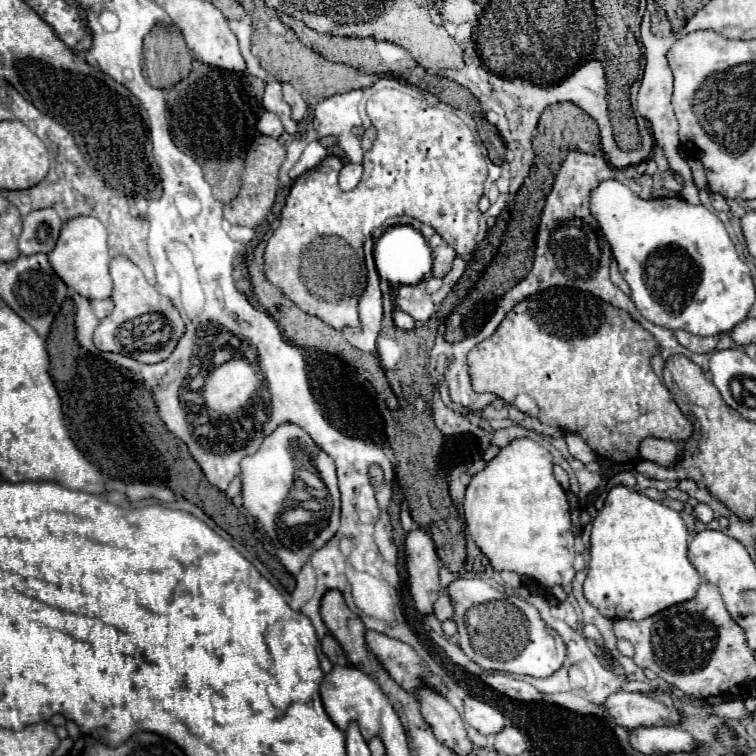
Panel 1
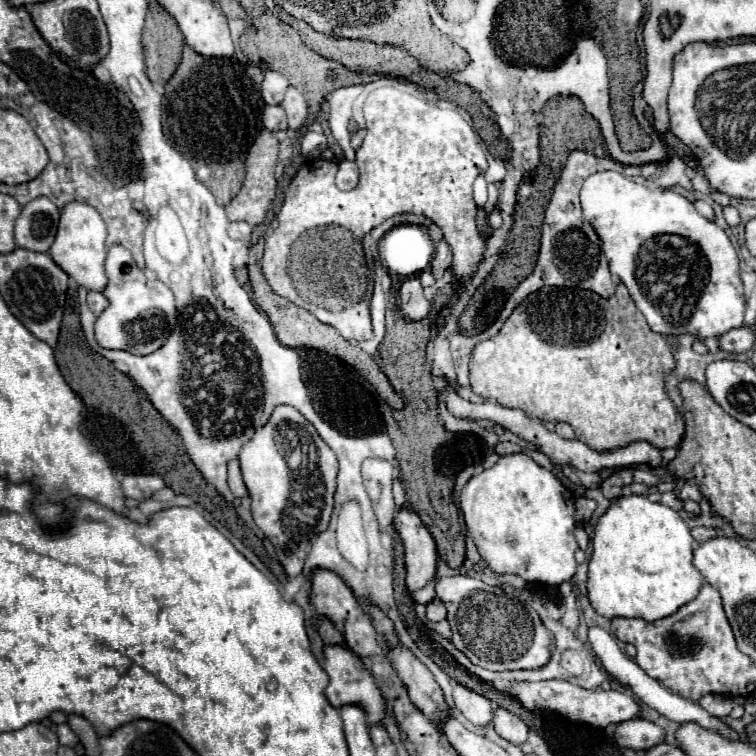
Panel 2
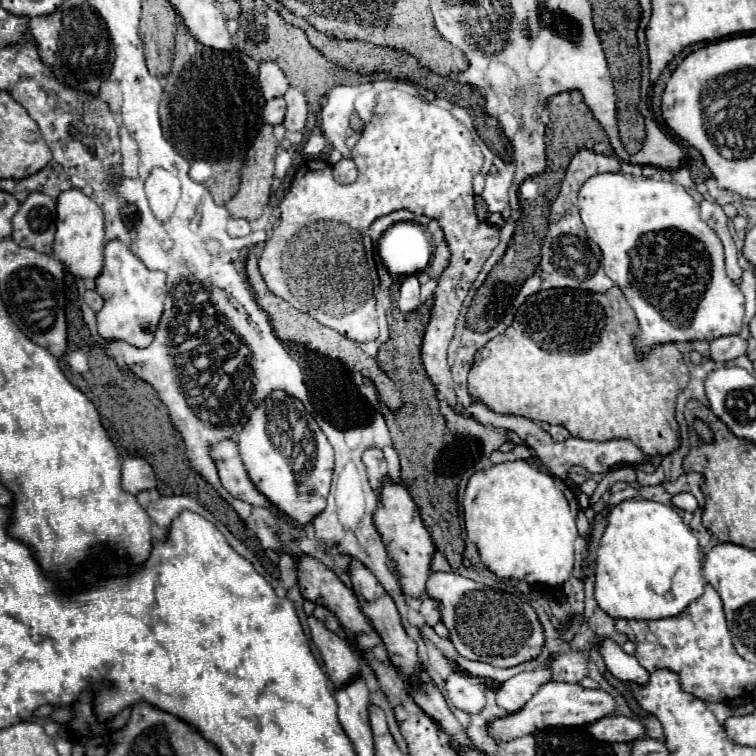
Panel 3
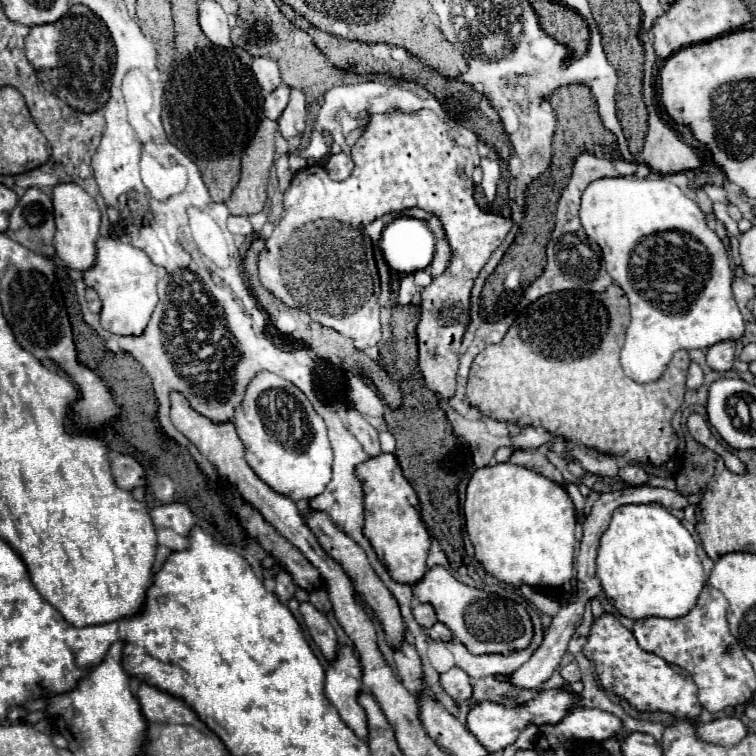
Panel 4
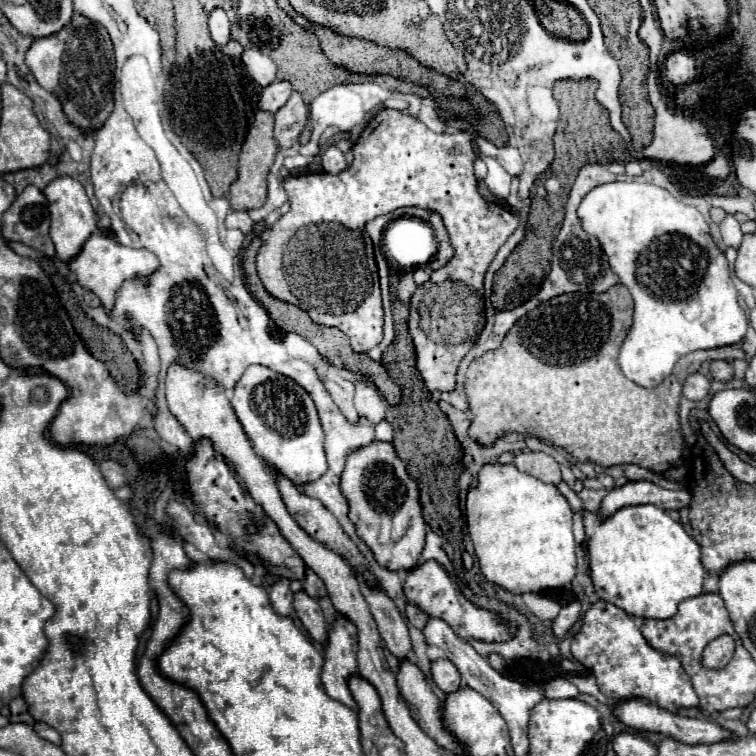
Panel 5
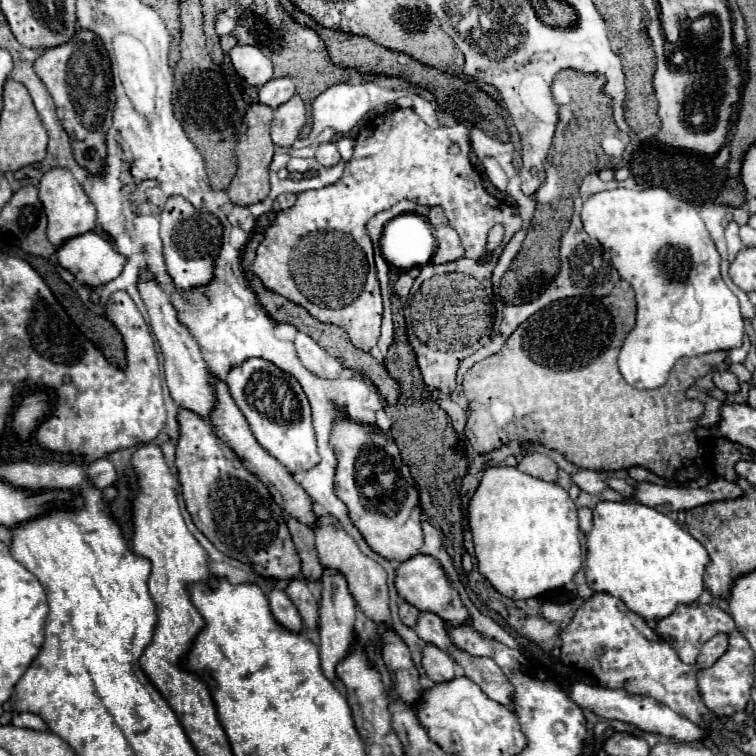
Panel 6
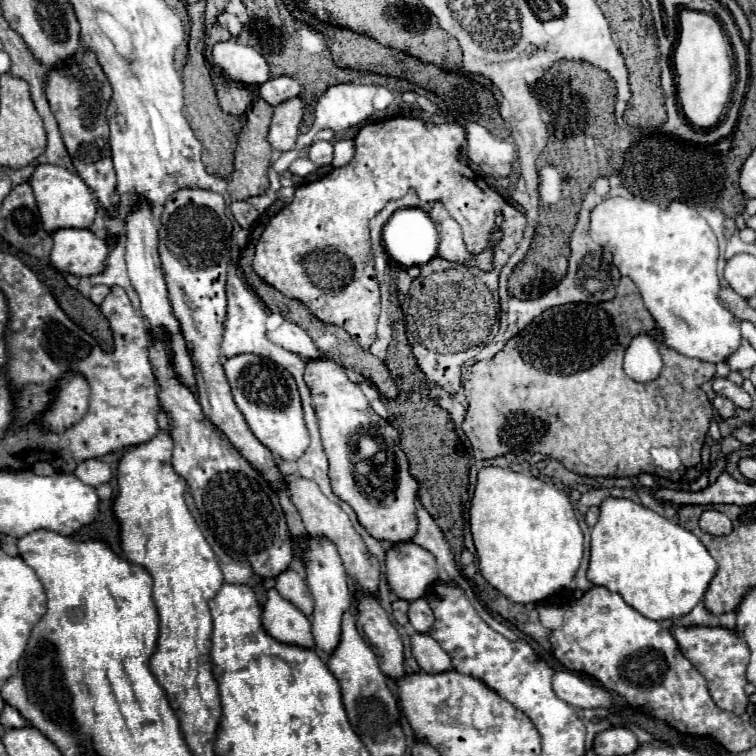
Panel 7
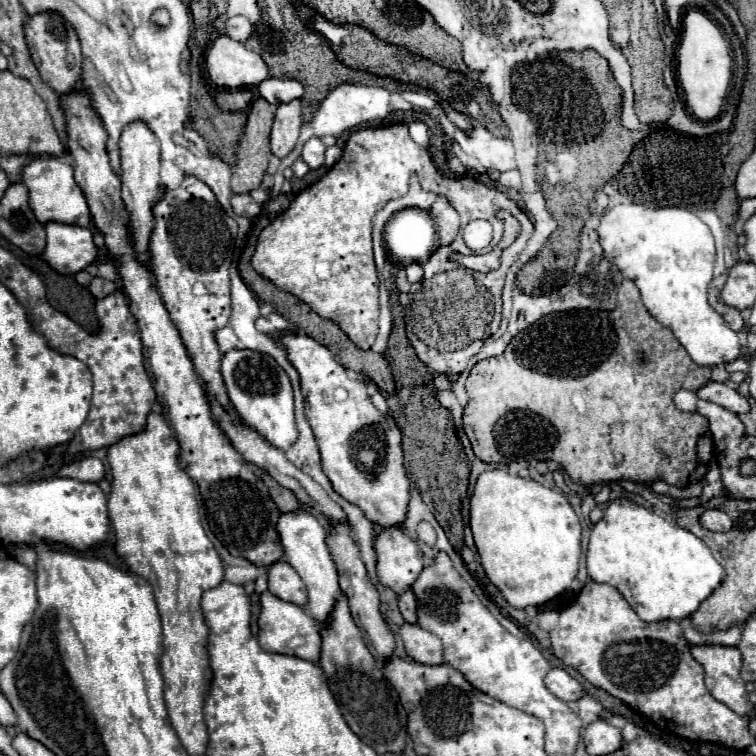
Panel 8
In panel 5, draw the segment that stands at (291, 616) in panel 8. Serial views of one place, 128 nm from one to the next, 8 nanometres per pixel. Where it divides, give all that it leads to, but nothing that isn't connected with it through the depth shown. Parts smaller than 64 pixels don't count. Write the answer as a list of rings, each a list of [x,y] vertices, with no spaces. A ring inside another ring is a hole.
[[[280,578],[272,588],[270,588],[270,602],[274,606],[274,610],[282,616],[290,616],[292,614],[292,600],[294,594],[290,590],[290,580],[288,578]]]

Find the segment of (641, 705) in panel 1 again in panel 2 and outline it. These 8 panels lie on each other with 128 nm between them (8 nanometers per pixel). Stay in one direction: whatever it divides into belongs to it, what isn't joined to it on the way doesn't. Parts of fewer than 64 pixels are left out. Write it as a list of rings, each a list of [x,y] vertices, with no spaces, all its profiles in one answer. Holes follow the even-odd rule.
[[[546,680],[546,682],[516,682],[512,686],[512,696],[522,704],[530,706],[530,710],[554,710],[574,722],[588,722],[596,728],[606,728],[610,724],[622,724],[640,716],[640,702],[618,690],[586,690],[570,682],[562,680]]]

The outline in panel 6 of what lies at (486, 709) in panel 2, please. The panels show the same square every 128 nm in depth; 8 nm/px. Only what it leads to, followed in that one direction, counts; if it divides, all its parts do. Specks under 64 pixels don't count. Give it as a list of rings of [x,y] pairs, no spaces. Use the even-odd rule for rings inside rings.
[[[432,644],[426,646],[422,652],[422,668],[428,674],[428,678],[432,678],[436,684],[448,682],[456,676],[454,660],[444,650],[440,650]]]

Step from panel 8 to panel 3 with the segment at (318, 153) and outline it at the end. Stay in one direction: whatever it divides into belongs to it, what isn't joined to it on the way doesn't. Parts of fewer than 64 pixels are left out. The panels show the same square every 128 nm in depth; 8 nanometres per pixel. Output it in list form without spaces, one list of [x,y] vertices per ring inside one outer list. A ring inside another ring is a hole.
[[[342,158],[340,162],[336,162],[332,166],[332,170],[334,170],[334,180],[338,184],[352,184],[356,180],[356,176],[358,176],[358,170],[356,170],[354,160],[344,160]]]

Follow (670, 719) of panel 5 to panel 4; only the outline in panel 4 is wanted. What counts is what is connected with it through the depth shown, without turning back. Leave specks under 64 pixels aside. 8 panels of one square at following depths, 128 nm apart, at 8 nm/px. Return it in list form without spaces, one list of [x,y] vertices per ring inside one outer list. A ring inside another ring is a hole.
[[[724,716],[698,726],[698,736],[702,740],[720,746],[736,746],[740,740],[744,740],[744,736],[748,736],[748,732],[748,724],[736,716]]]

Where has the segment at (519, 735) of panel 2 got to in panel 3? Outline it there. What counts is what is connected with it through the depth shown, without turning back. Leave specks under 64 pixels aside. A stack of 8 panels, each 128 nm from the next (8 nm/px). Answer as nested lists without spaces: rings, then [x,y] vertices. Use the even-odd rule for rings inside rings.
[[[540,668],[536,672],[524,672],[520,676],[514,676],[508,682],[504,682],[500,690],[496,692],[496,704],[504,708],[506,714],[518,712],[534,696],[538,686],[548,680],[550,680],[548,668]]]

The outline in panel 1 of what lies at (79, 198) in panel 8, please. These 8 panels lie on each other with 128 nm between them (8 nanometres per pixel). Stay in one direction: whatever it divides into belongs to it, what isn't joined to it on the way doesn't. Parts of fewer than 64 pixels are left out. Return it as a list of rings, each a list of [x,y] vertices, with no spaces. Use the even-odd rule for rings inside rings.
[[[78,216],[70,222],[64,224],[62,232],[60,232],[60,238],[56,242],[56,248],[48,254],[48,260],[54,268],[54,272],[64,280],[64,284],[68,284],[68,288],[72,288],[74,292],[78,292],[80,296],[88,298],[88,300],[106,300],[112,296],[112,278],[108,274],[108,266],[112,262],[112,252],[110,252],[110,238],[108,238],[108,230],[104,228],[104,224],[94,218],[94,216]]]

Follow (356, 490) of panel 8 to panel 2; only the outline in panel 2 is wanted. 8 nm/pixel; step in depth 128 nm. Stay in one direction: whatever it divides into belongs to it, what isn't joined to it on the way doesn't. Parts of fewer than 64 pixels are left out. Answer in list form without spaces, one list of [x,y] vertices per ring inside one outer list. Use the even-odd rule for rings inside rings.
[[[400,510],[396,520],[394,520],[394,528],[398,530],[402,544],[404,544],[404,556],[406,556],[406,586],[408,592],[412,594],[416,604],[430,604],[436,596],[436,562],[438,562],[438,554],[436,554],[436,542],[432,538],[432,534],[428,532],[428,528],[422,524],[420,516],[410,512],[410,510]]]

